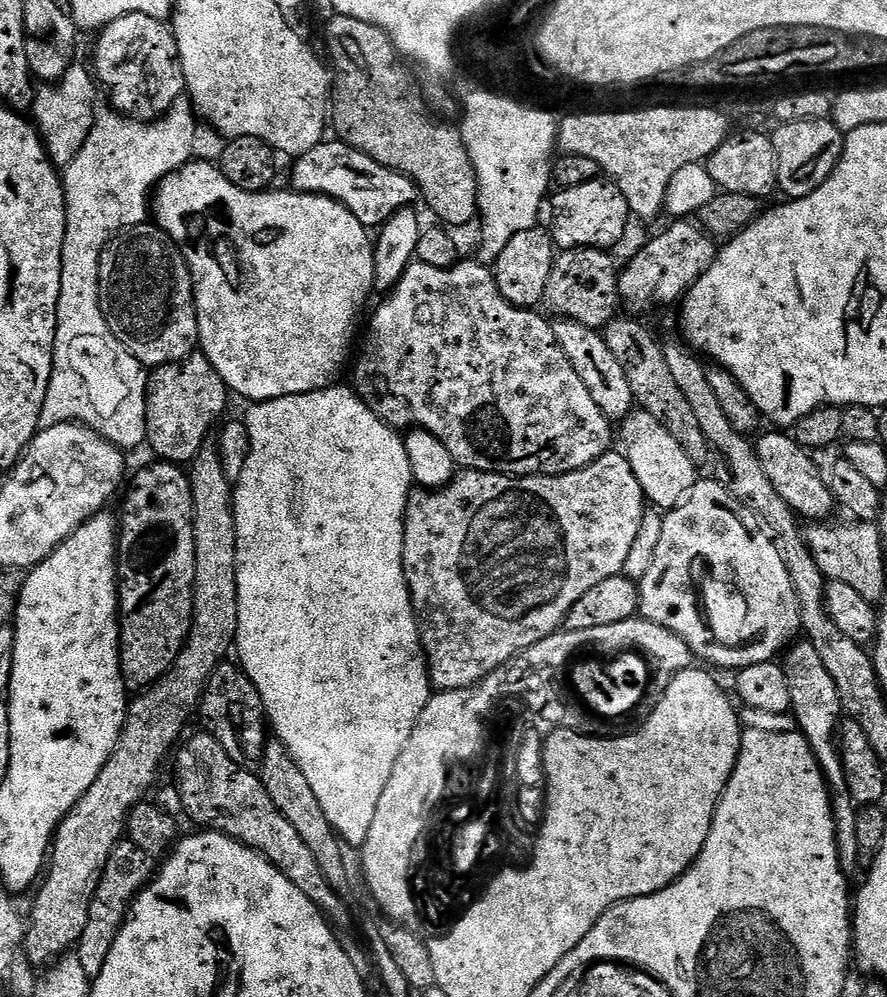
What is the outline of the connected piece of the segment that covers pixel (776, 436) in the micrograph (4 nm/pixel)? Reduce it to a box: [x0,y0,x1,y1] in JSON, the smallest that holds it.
[754,430,834,522]

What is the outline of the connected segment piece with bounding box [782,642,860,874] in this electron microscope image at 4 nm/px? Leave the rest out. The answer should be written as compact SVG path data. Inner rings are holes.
M810 642L800 643L793 643L782 660L786 682L790 682L791 715L795 716L797 729L806 738L828 784L828 793L832 796L832 817L836 827L840 867L845 873L852 874L852 871L857 871L860 863L856 838L858 806L850 798L850 786L846 786L846 770L840 757L838 729L842 723L842 709L838 698L838 686L834 686L834 678L830 678L829 672L826 671L826 662L822 662L818 650L814 650Z

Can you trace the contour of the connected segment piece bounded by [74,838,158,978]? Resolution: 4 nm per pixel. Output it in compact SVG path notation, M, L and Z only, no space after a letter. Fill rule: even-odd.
M127 838L121 839L110 854L98 890L90 902L86 930L82 930L82 938L74 949L74 955L78 958L78 962L82 962L82 970L86 970L88 977L95 978L102 970L106 962L106 954L110 954L110 946L120 933L132 901L156 875L158 864L157 861L152 860L155 860L153 853L134 846L134 842Z

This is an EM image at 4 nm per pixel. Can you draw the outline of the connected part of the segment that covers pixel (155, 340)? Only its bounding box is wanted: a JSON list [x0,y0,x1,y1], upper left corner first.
[100,222,200,366]

